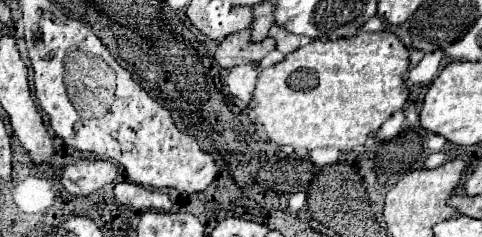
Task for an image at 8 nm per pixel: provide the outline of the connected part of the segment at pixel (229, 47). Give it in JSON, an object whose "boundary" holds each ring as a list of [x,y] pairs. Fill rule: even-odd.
{"boundary":[[[246,30],[246,32],[240,32],[240,34],[236,32],[224,38],[214,52],[214,60],[222,68],[232,68],[238,64],[260,62],[270,50],[274,50],[272,38],[266,38],[260,44],[248,44],[248,30]]]}

